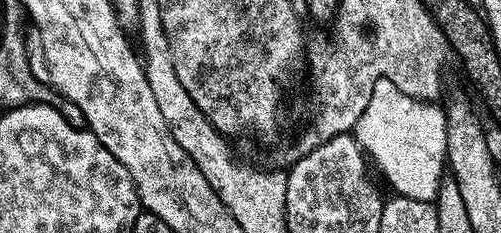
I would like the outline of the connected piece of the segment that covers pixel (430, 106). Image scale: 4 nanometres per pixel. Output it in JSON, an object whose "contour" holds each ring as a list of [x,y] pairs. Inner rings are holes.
{"contour":[[[380,79],[376,83],[369,108],[353,132],[354,138],[364,148],[376,168],[378,165],[398,196],[432,204],[436,202],[441,184],[445,180],[451,126],[446,110],[437,106],[439,105],[427,101],[408,99],[393,82]]]}

